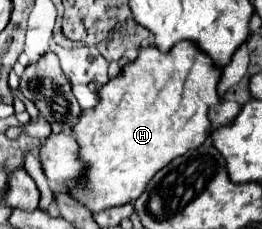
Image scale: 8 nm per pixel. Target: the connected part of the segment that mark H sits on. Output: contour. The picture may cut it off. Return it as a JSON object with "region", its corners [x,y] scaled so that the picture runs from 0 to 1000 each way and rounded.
{"region":[[[687,179],[634,231],[595,197],[534,205],[527,249],[473,284],[450,336],[427,336],[374,389],[374,459],[313,485],[298,537],[275,555],[282,607],[298,624],[298,694],[321,712],[321,764],[252,834],[344,930],[519,878],[595,747],[725,651],[756,651],[794,607],[809,572],[794,493],[817,450],[840,450],[840,336],[847,301],[832,301],[809,249],[733,179]]]}

